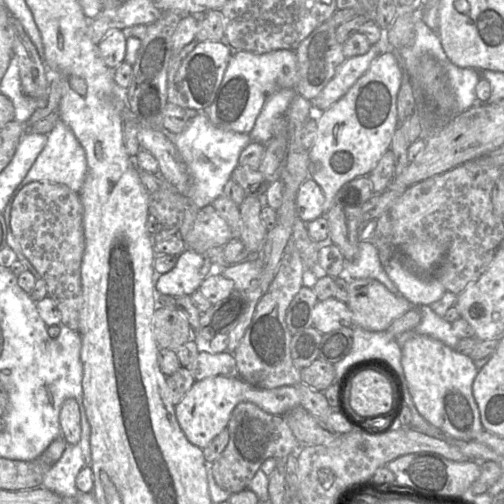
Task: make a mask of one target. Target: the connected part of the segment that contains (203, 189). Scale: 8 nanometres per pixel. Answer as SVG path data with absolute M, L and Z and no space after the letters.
M205 111L190 119L189 126L180 134L167 136L174 142L191 177L188 198L197 209L212 204L223 193L223 188L239 165L242 150L252 142L249 134L224 130L213 125Z

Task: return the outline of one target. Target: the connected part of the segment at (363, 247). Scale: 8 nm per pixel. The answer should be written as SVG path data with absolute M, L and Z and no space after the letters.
M375 219L370 220L359 233L358 258L347 261L344 258L344 273L349 279L370 278L381 282L395 295L400 295L399 290L387 275L380 260L378 249L369 240L377 227Z

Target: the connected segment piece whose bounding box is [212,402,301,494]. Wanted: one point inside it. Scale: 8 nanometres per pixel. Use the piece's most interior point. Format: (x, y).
(254, 435)

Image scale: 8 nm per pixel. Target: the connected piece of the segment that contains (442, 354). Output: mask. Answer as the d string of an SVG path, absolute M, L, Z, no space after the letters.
M417 335L401 348L401 364L414 405L428 423L449 437L463 441L474 440L484 430L472 393L478 370L468 355L430 336Z

